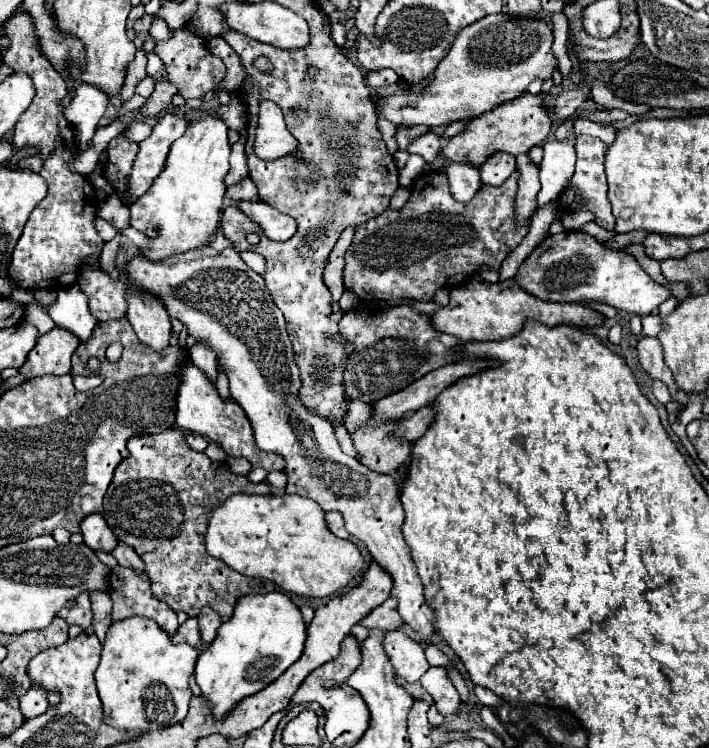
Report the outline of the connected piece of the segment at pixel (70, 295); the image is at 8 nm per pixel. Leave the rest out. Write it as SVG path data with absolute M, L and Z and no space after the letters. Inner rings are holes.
M77 284L57 290L57 300L49 306L47 314L53 318L57 326L77 334L81 342L85 342L85 338L91 336L97 324L97 320L93 320L89 312L85 292L81 292Z

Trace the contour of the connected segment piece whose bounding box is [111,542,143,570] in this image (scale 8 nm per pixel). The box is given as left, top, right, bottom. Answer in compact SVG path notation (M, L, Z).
M119 542L117 548L115 548L111 554L117 558L117 562L119 562L121 566L133 566L133 568L137 568L137 570L143 570L143 562L141 562L139 556L133 552L133 548L129 548L127 544Z

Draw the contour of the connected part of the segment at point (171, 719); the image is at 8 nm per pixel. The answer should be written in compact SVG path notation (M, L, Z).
M131 616L125 620L117 620L109 626L103 652L101 652L101 664L95 670L95 682L99 690L99 698L103 702L103 712L107 724L113 724L117 728L125 730L161 730L167 726L173 726L181 722L187 716L189 700L191 700L191 688L189 688L189 676L193 674L195 662L199 658L199 650L189 644L173 644L169 634L165 634L159 624L151 618L143 616Z

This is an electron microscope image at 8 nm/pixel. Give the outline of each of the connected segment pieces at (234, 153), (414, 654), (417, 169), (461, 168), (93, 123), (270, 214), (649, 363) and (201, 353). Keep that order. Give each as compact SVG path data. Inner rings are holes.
M245 128L245 132L241 132L239 140L231 146L231 170L225 176L227 186L243 180L249 174L247 172L247 156L245 156L245 140L247 140L247 128Z
M401 630L385 634L385 652L395 666L395 674L407 682L417 682L429 670L421 644Z
M411 154L404 168L398 171L399 185L411 187L413 182L424 172L426 161L421 156Z
M465 162L461 164L447 164L445 166L447 178L449 178L449 188L451 188L451 196L457 202L469 202L477 190L481 188L481 178L479 178L479 170L475 166L469 166Z
M79 84L73 100L65 106L65 118L73 124L75 140L79 150L89 148L89 140L97 130L97 122L103 118L107 108L107 94L91 84Z
M241 200L239 202L239 208L253 220L257 222L265 236L271 238L271 240L289 240L297 226L295 226L295 220L291 216L285 216L281 212L277 212L275 208L271 208L269 204L265 202L251 202L251 200Z
M643 336L637 344L637 358L639 358L641 368L649 374L651 380L661 380L663 384L667 384L667 388L673 394L677 392L677 384L673 382L673 374L669 372L665 360L663 360L663 348L657 338Z
M197 342L193 348L189 348L189 358L191 362L201 368L213 382L217 380L217 364L215 364L215 352L211 350L211 346L207 346L205 342Z

